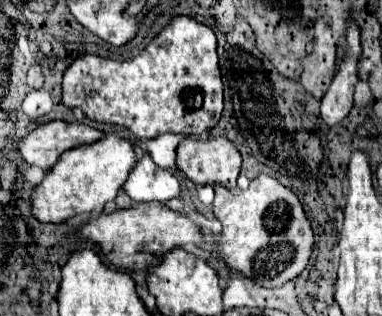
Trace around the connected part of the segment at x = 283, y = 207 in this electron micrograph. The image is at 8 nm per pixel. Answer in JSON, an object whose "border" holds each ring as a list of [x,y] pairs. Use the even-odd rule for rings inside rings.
{"border":[[[260,175],[260,177],[252,179],[250,187],[244,191],[234,193],[224,185],[214,185],[214,191],[216,191],[216,197],[214,197],[212,209],[214,209],[214,215],[222,223],[218,255],[226,261],[226,265],[230,269],[242,271],[246,277],[250,277],[252,281],[256,281],[258,285],[264,285],[264,287],[284,285],[306,269],[308,259],[312,255],[312,247],[314,247],[314,233],[312,233],[312,227],[304,215],[304,209],[302,209],[298,197],[290,189],[286,189],[274,177]]]}

